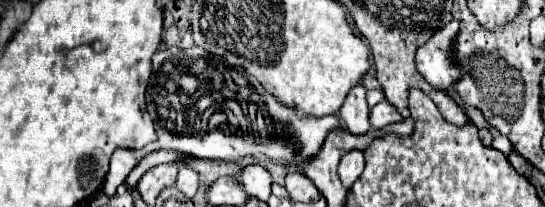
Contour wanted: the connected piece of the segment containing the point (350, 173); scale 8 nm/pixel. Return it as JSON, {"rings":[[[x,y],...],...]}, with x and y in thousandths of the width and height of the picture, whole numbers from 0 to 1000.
{"rings":[[[640,725],[637,744],[629,744],[618,826],[626,879],[629,879],[629,899],[644,908],[648,879],[659,860],[662,831],[666,831],[666,734]]]}

